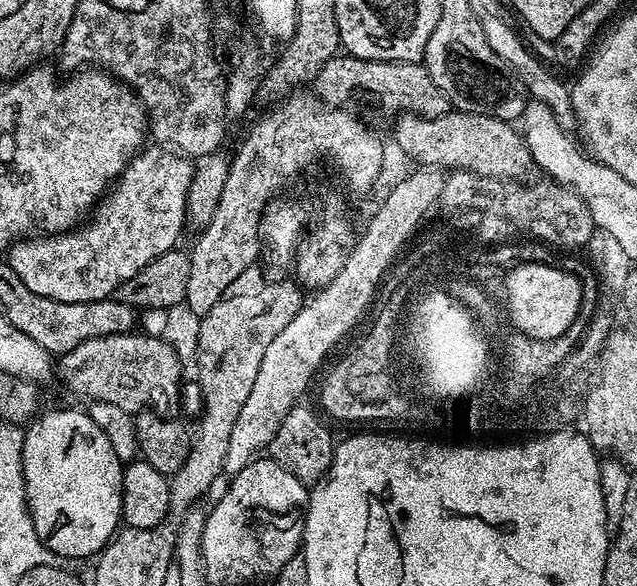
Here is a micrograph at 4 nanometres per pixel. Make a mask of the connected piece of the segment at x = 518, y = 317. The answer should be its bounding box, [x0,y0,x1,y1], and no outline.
[502,261,581,340]

